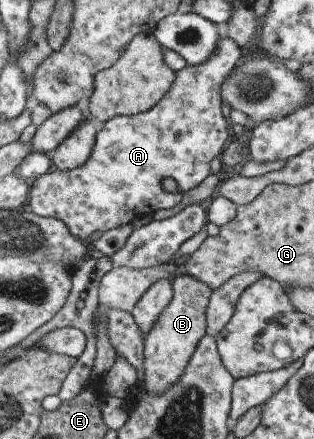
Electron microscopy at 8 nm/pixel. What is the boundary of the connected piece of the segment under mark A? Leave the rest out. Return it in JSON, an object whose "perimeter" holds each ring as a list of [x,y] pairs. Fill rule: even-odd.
{"perimeter":[[[224,33],[213,55],[204,64],[184,66],[175,72],[168,92],[151,109],[135,115],[109,118],[95,134],[89,157],[79,167],[45,172],[29,183],[25,208],[36,216],[61,220],[73,237],[88,243],[88,236],[92,232],[103,233],[131,222],[134,218],[151,215],[155,210],[166,210],[178,204],[182,192],[198,186],[209,174],[210,160],[217,158],[224,150],[228,127],[220,111],[221,84],[243,53]],[[164,178],[172,178],[181,192],[165,192],[160,185]]]}

